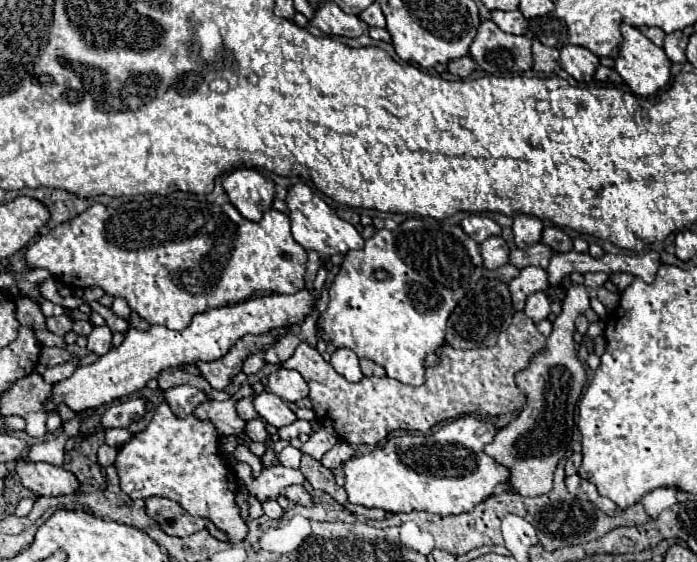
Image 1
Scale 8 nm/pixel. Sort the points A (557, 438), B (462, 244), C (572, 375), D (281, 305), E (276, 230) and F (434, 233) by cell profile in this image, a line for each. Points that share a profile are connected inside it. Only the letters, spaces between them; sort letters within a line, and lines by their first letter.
A C
B F
D
E

